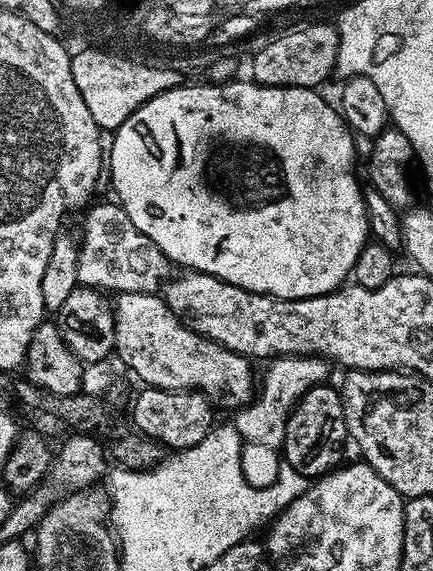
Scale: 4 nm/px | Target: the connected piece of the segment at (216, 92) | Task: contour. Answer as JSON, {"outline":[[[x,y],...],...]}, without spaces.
{"outline":[[[235,78],[228,83],[212,83],[205,84],[188,84],[184,83],[178,90],[172,90],[161,93],[154,100],[148,101],[136,110],[129,118],[125,118],[125,122],[119,128],[114,129],[115,136],[115,196],[120,208],[125,210],[125,214],[129,214],[129,222],[133,222],[133,226],[137,226],[137,230],[141,234],[145,234],[145,238],[149,238],[149,242],[153,242],[159,249],[167,255],[172,265],[178,266],[183,270],[194,270],[204,272],[210,276],[221,278],[225,282],[229,282],[233,286],[241,286],[250,292],[260,292],[266,296],[276,296],[282,300],[300,300],[301,298],[313,298],[314,296],[322,296],[325,292],[333,292],[336,288],[344,283],[343,280],[352,275],[355,271],[355,263],[358,256],[363,252],[369,242],[365,236],[365,213],[367,204],[363,200],[364,189],[362,187],[355,188],[355,140],[354,135],[349,134],[347,122],[340,119],[338,115],[331,116],[331,112],[327,108],[323,108],[323,104],[319,100],[315,100],[316,93],[311,90],[276,90],[265,86]]]}

